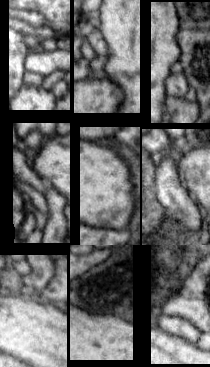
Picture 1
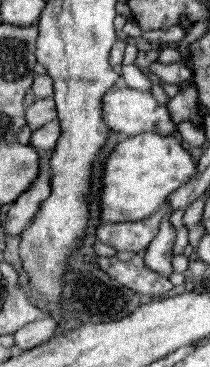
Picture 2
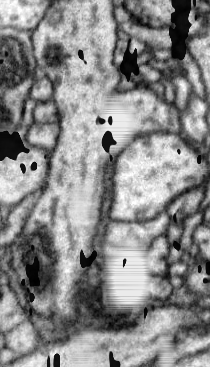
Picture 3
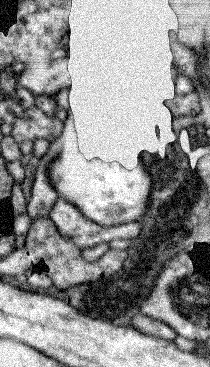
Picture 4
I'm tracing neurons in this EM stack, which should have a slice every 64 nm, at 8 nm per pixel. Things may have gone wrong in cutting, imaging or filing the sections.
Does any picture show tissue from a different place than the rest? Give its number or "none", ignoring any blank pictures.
none

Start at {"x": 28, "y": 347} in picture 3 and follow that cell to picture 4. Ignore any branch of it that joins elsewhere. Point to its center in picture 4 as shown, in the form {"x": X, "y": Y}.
{"x": 153, "y": 328}

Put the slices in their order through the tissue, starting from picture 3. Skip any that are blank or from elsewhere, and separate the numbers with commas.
3, 2, 1, 4

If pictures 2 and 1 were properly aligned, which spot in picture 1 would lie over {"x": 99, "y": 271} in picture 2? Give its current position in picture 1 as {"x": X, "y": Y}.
{"x": 102, "y": 263}

